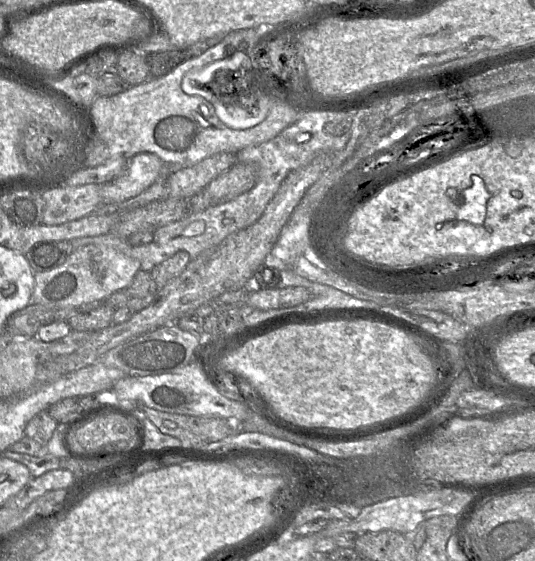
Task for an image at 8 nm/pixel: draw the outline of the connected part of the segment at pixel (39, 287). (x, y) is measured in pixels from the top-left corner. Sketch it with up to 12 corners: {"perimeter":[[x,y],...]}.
{"perimeter":[[107,246],[34,272],[31,304],[66,308],[127,289],[140,262]]}

